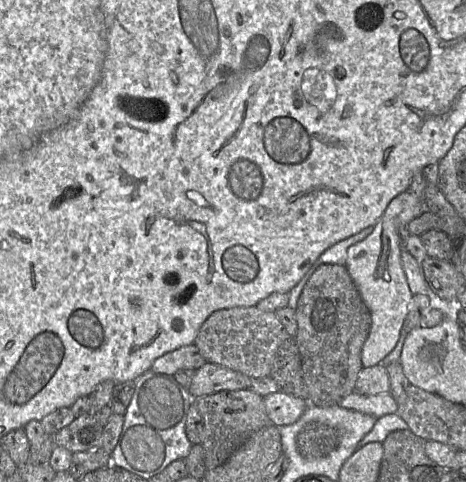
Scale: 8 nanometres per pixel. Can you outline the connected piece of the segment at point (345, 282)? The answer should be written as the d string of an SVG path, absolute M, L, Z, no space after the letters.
M321 264L303 287L295 308L297 333L294 337L301 356L302 373L308 390L309 404L318 407L339 405L355 391L359 372L363 368L363 345L371 327L371 313L359 294L345 265Z

